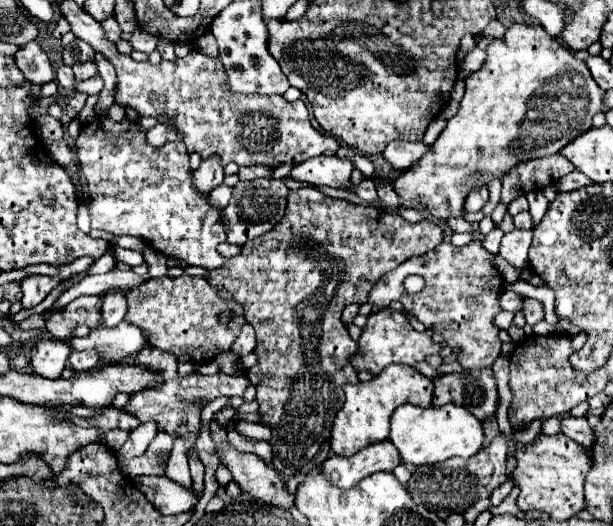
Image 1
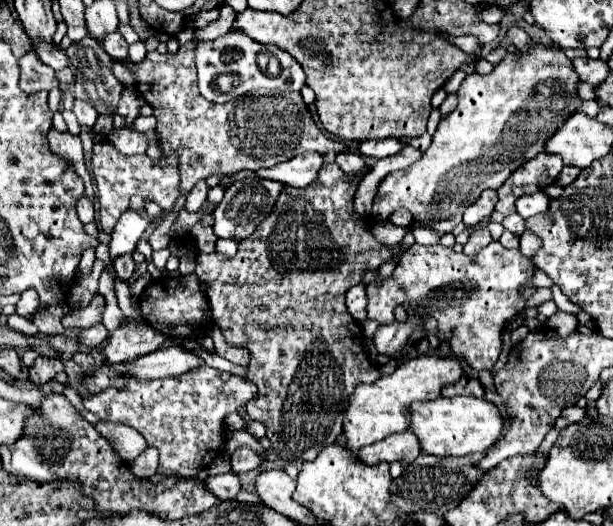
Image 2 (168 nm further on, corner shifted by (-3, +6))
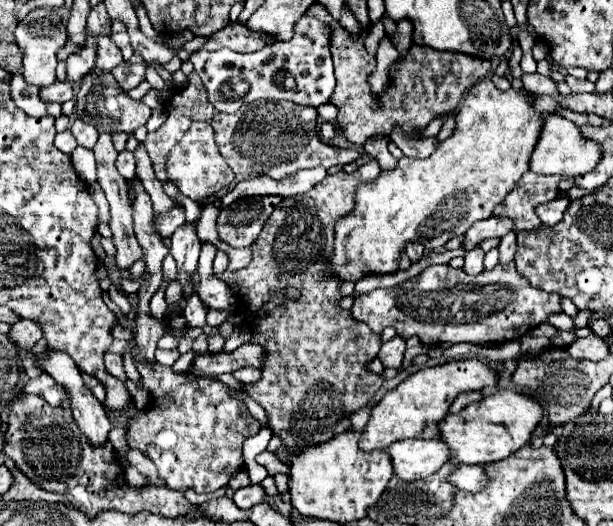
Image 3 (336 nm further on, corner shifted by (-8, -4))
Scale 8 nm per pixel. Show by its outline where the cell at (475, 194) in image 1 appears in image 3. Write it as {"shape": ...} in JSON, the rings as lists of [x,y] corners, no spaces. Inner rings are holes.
{"shape":[[[490,216],[488,220],[480,220],[480,222],[472,224],[472,228],[466,232],[464,248],[472,250],[478,242],[482,242],[486,238],[502,238],[510,230],[512,230],[512,220],[508,220],[504,216]]]}

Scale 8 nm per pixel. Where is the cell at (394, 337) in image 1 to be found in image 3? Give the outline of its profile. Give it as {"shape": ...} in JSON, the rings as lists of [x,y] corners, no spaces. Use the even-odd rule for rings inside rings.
{"shape":[[[394,336],[390,342],[382,344],[378,358],[382,360],[384,368],[400,368],[402,358],[404,358],[404,350],[406,350],[406,342],[402,336]]]}

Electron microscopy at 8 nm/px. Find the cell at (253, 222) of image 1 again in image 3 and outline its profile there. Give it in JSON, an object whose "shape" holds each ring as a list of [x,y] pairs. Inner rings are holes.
{"shape":[[[256,196],[232,202],[218,216],[220,240],[232,248],[250,248],[280,202],[280,196]]]}

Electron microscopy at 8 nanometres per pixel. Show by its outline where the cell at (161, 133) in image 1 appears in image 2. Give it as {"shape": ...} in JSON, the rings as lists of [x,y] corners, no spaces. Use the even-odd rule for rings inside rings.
{"shape":[[[111,130],[107,134],[107,138],[111,140],[111,144],[115,148],[119,148],[121,154],[125,156],[131,156],[131,154],[139,154],[139,152],[145,152],[149,142],[147,142],[147,136],[141,134],[141,132],[133,132],[133,130]]]}

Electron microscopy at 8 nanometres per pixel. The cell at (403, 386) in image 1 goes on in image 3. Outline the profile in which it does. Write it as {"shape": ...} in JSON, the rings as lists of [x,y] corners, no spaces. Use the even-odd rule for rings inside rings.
{"shape":[[[452,360],[440,366],[422,368],[400,382],[394,390],[386,392],[384,398],[372,408],[370,420],[360,436],[362,452],[372,450],[386,450],[392,442],[404,438],[436,438],[438,428],[436,424],[448,414],[450,404],[460,392],[482,390],[496,384],[496,374],[480,360]]]}

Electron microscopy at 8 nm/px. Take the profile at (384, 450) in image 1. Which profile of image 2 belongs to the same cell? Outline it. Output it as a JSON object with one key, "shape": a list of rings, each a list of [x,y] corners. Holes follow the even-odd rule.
{"shape":[[[411,430],[391,434],[391,436],[383,438],[383,442],[375,442],[373,446],[365,446],[363,450],[357,452],[361,462],[365,462],[369,466],[373,466],[381,460],[411,464],[419,454],[421,454],[421,444],[419,444],[419,438]]]}

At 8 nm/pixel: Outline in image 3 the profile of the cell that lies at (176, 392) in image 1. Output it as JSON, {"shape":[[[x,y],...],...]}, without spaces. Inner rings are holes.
{"shape":[[[136,362],[140,372],[138,388],[148,390],[150,400],[146,408],[136,410],[134,418],[126,426],[126,438],[130,448],[140,448],[158,468],[160,480],[170,490],[186,492],[194,490],[198,494],[214,492],[228,484],[230,476],[244,466],[242,458],[242,442],[244,438],[256,434],[260,430],[260,420],[256,420],[244,402],[232,396],[232,388],[216,378],[196,378],[188,372],[178,374],[172,366],[164,368],[156,362]]]}

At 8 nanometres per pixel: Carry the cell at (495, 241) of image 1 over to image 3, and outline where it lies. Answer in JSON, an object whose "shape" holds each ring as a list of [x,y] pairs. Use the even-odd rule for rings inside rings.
{"shape":[[[474,248],[464,256],[464,272],[466,274],[480,274],[484,270],[484,252],[482,248]]]}

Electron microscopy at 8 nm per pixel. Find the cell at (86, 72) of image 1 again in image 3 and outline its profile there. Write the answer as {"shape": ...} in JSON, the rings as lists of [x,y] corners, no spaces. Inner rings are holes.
{"shape":[[[66,80],[66,82],[54,82],[46,88],[42,88],[42,98],[48,100],[48,102],[66,102],[74,96],[74,88],[72,84]]]}

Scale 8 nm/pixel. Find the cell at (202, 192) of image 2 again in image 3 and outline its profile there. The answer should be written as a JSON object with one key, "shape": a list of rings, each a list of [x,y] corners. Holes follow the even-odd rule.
{"shape":[[[184,222],[174,234],[172,234],[172,246],[170,254],[178,262],[178,280],[184,288],[184,296],[194,292],[192,272],[198,266],[198,254],[200,254],[200,238],[196,234],[194,222]]]}

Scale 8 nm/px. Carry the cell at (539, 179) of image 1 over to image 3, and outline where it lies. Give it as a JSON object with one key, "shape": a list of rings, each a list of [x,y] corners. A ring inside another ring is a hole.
{"shape":[[[526,172],[508,198],[496,208],[496,214],[510,218],[514,222],[514,232],[538,228],[540,218],[534,214],[534,208],[558,196],[558,182],[560,176],[540,176]]]}

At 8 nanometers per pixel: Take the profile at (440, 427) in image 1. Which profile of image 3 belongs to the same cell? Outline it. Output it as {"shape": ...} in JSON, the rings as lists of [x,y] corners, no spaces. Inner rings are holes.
{"shape":[[[494,392],[486,396],[482,402],[470,404],[458,414],[448,414],[440,422],[440,440],[448,444],[448,454],[452,462],[460,464],[492,464],[520,450],[534,428],[542,420],[542,406],[518,392]]]}

